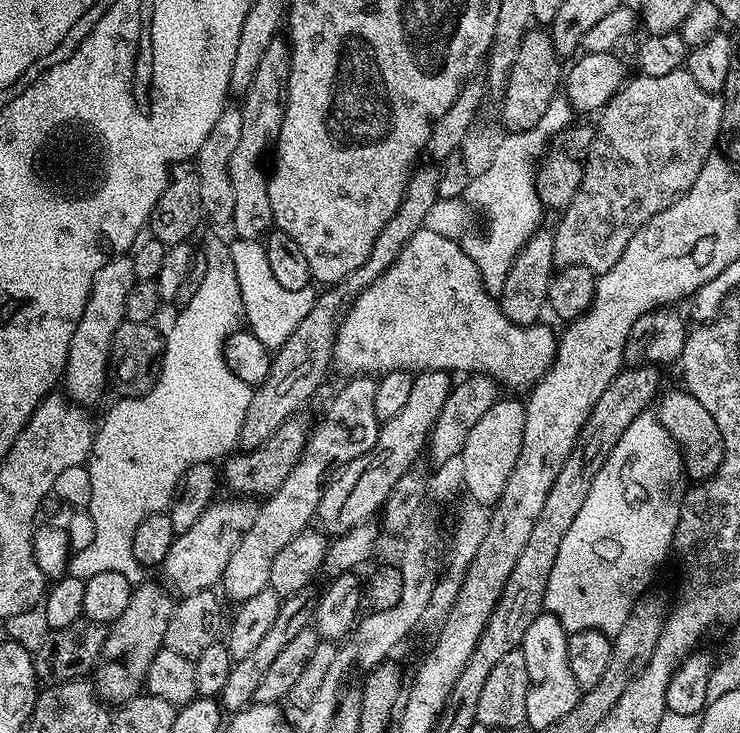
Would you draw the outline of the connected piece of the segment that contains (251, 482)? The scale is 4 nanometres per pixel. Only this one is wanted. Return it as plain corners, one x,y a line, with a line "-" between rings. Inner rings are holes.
297,414
282,422
282,426
278,426
278,430
274,430
274,434
270,434
270,438
262,442
262,446
237,451
223,461
225,464
224,468
222,464
222,480
223,483
224,480
228,483
228,488
232,491
229,493
239,494
244,498
257,498
256,496
267,498
279,490
282,482
290,478
290,470
294,470
308,444
310,424
307,424
302,417
303,415

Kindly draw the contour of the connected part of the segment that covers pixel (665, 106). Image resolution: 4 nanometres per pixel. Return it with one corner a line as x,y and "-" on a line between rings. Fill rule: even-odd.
687,67
674,70
670,74
662,74
662,78
650,78
643,74
629,79
624,87
613,94
598,113
592,133
592,145
584,158
584,173
570,203
562,209
560,221
552,232
554,238
553,261
557,265
577,264
586,266
594,273
610,270
618,258
622,258
622,250
626,250
626,242
634,238
634,234
654,214
666,210
690,186
694,186
694,178
698,178
698,170
713,155
720,135
722,110
724,101
715,92
702,90
694,78
690,78

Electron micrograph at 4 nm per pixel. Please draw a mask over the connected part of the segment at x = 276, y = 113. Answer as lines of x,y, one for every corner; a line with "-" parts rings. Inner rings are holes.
277,38
270,42
262,62
258,62
258,70
254,70
254,82
250,82
250,90
242,93
244,104
239,105
242,114
242,135
234,154
230,154
230,182
234,186
234,214
230,228
241,240
257,240
273,227
270,210
270,194
268,193
268,177
264,155
269,155
275,145
278,134
282,130
284,111
288,101
288,71
292,65
292,54
287,39

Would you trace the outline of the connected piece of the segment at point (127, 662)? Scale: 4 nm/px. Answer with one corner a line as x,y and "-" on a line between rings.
141,582
133,587
130,606
126,606
126,610
122,610
122,618
115,620
108,628
108,637
94,669
97,697
112,706
122,705
130,698
141,695
146,670
150,670
154,654
164,647
166,622
174,607
174,596
163,583
148,583

